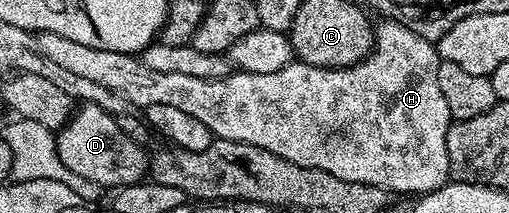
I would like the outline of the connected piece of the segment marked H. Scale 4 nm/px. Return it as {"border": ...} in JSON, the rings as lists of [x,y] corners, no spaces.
{"border":[[[381,21],[374,30],[371,54],[353,66],[331,70],[294,60],[278,72],[233,72],[214,80],[202,80],[202,76],[185,76],[179,72],[153,72],[140,62],[139,57],[89,48],[66,36],[58,36],[58,32],[39,31],[35,35],[35,46],[52,63],[92,83],[102,84],[110,92],[124,97],[132,108],[171,104],[206,124],[216,138],[254,144],[258,148],[266,148],[266,152],[274,152],[274,156],[282,156],[282,160],[290,160],[306,168],[322,168],[322,172],[330,172],[342,180],[374,184],[389,192],[397,190],[400,194],[419,196],[440,189],[450,178],[446,132],[454,119],[438,89],[438,68],[442,59],[433,43],[401,22]]]}

